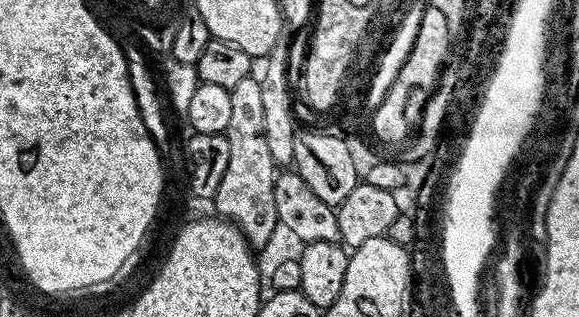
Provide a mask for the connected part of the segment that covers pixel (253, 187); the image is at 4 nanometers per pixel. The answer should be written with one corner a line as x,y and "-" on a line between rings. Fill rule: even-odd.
252,75
241,79
237,87
231,90
231,110
227,138
229,139
229,164
225,166
225,175
221,178
221,187
217,187
213,204
220,218
226,219
236,225
245,235
245,239
251,244
252,250
260,251
271,241
275,229
280,228
277,219
277,202
273,199
273,187
277,176
277,166
273,155
269,152
269,146
265,139
265,114
263,101
261,100
261,80

